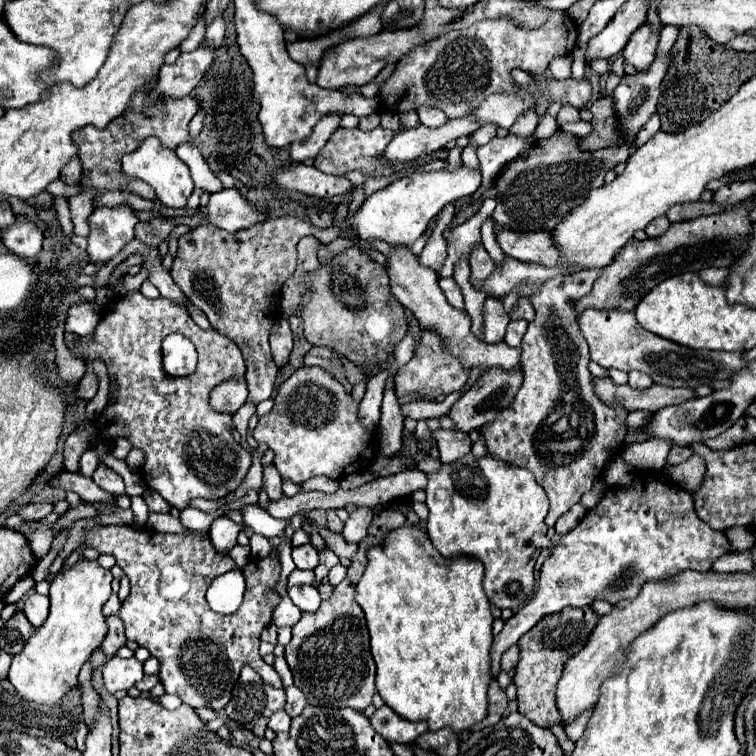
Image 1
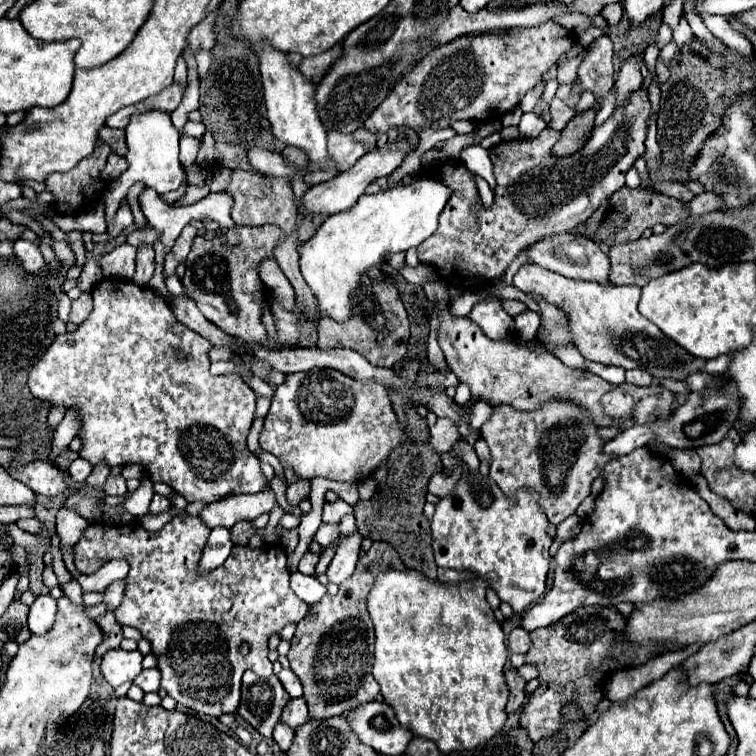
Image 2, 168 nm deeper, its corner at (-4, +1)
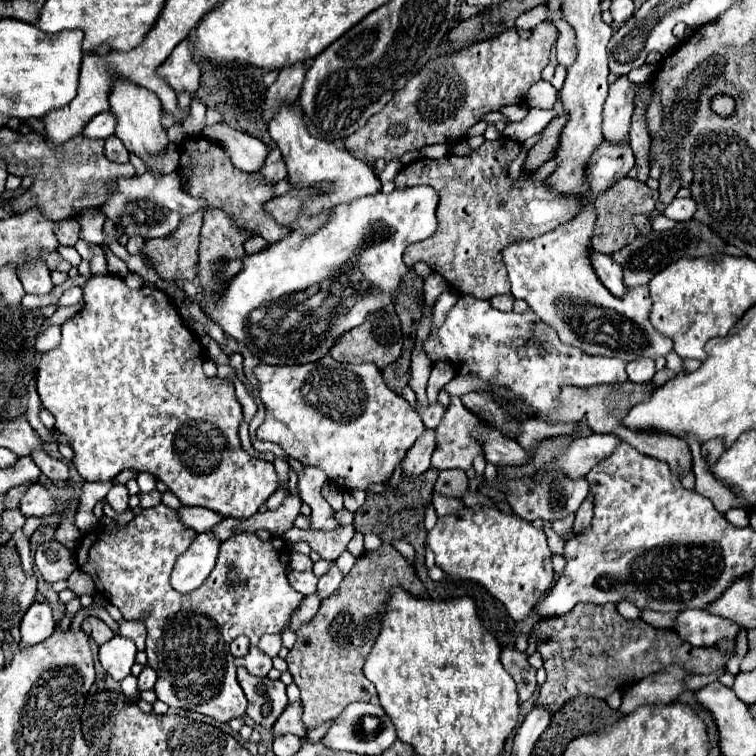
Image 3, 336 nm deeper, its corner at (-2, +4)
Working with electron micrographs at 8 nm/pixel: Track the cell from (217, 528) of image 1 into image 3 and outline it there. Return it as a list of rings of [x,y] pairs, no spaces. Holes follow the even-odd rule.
[[[213,532],[197,534],[187,552],[179,556],[171,574],[171,586],[177,592],[191,592],[199,588],[215,566],[219,546],[221,540],[217,540]]]

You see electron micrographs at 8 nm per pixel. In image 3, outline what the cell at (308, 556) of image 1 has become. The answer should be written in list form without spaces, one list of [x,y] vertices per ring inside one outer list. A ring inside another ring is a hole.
[[[293,554],[291,556],[291,568],[293,570],[311,570],[313,568],[313,560],[305,554]]]

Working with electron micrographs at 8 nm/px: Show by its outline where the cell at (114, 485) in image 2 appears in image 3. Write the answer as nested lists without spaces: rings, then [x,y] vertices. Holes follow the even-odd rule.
[[[115,484],[115,486],[109,490],[109,494],[107,494],[107,502],[109,502],[109,506],[111,506],[113,510],[117,510],[117,512],[127,510],[127,502],[129,502],[129,492],[127,492],[127,488],[125,488],[123,484]]]

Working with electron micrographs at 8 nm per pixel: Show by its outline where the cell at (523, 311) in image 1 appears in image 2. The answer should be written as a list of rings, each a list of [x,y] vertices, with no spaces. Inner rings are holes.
[[[503,299],[503,301],[501,301],[501,305],[503,305],[503,309],[505,309],[509,315],[513,315],[513,317],[527,309],[527,307],[525,307],[525,303],[521,303],[521,301],[517,301],[517,299]]]

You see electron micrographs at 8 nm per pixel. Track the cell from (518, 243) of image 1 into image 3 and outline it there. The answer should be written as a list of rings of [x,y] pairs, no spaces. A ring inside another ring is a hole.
[[[589,250],[589,260],[591,260],[593,270],[595,270],[597,278],[601,280],[601,284],[613,296],[623,296],[627,288],[623,286],[623,270],[621,270],[621,266],[611,256],[601,254],[601,252],[593,252],[593,250]]]

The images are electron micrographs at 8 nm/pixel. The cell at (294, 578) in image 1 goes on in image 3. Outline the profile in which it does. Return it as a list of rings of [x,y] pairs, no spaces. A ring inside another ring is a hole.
[[[345,524],[345,526],[339,526],[335,530],[299,530],[299,528],[291,528],[287,532],[287,538],[301,538],[323,560],[337,560],[343,554],[343,550],[347,548],[353,534],[355,534],[353,524]]]

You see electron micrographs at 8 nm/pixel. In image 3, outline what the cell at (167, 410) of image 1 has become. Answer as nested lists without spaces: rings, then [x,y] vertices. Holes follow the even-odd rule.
[[[113,274],[91,276],[91,280],[83,286],[83,300],[85,300],[85,308],[61,326],[61,332],[63,332],[61,344],[41,356],[39,370],[37,370],[37,392],[41,394],[41,404],[55,416],[55,420],[57,420],[55,428],[61,434],[69,436],[71,448],[75,450],[73,464],[75,464],[77,472],[81,474],[81,478],[87,482],[113,480],[121,470],[131,468],[137,472],[149,472],[157,480],[163,480],[169,486],[169,490],[183,502],[183,506],[203,506],[203,508],[219,512],[225,518],[227,516],[233,516],[233,518],[253,516],[259,510],[259,506],[265,504],[267,498],[277,490],[277,486],[279,486],[277,472],[271,462],[251,458],[243,452],[241,440],[239,440],[239,424],[243,420],[243,410],[235,396],[235,386],[231,382],[225,382],[225,380],[219,382],[217,378],[207,378],[203,374],[203,368],[201,368],[203,348],[201,348],[197,336],[183,324],[173,302],[161,290],[157,290],[153,286],[141,286],[141,288],[133,290],[123,282],[123,278],[113,276]]]

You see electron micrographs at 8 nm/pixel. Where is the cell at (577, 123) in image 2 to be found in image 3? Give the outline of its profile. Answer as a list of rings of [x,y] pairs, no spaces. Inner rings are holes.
[[[567,114],[557,116],[545,130],[543,130],[543,138],[529,150],[525,166],[529,170],[537,170],[539,166],[543,166],[547,160],[551,160],[559,148],[559,138],[561,138],[561,130],[567,124]]]

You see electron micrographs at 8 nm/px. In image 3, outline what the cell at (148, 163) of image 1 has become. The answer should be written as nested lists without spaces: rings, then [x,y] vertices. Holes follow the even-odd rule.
[[[119,80],[119,82],[115,82],[115,86],[111,90],[109,104],[111,104],[111,112],[117,116],[115,136],[123,142],[129,152],[133,152],[135,156],[139,156],[143,160],[147,169],[155,177],[161,176],[156,160],[160,155],[163,158],[163,154],[165,154],[165,150],[169,146],[169,138],[167,138],[165,126],[161,124],[163,106],[161,106],[159,98],[153,92],[149,92],[149,90],[141,88],[141,86],[135,86],[131,82]]]

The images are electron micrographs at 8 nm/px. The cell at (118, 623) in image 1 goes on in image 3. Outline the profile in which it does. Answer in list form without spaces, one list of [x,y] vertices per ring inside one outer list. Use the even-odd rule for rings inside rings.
[[[89,616],[87,618],[87,626],[89,626],[89,630],[91,630],[91,638],[101,646],[101,644],[105,644],[105,642],[109,642],[113,636],[115,636],[115,632],[103,622],[103,620],[99,620],[97,616]]]

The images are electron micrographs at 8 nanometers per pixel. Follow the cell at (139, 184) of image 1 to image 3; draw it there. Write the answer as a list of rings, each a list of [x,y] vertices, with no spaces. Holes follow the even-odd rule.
[[[111,136],[105,140],[105,156],[113,162],[119,162],[119,164],[127,164],[129,162],[129,152],[127,148],[123,146],[123,142],[117,138],[117,136]]]

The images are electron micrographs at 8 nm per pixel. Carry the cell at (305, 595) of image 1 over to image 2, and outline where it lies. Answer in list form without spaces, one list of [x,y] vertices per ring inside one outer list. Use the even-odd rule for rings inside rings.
[[[293,573],[291,575],[291,589],[295,591],[295,595],[299,599],[303,599],[305,603],[313,605],[317,603],[327,591],[325,591],[325,585],[321,585],[315,577],[309,577],[309,575],[303,575],[303,573]]]

